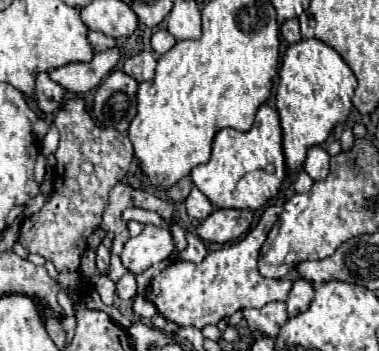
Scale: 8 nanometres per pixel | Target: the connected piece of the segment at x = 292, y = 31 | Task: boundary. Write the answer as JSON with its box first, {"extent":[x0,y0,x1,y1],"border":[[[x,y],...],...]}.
{"extent":[280,19,302,45],"border":[[[290,19],[290,21],[282,23],[282,25],[280,25],[280,35],[284,37],[284,41],[286,41],[288,45],[298,43],[298,41],[302,39],[302,37],[300,37],[300,29],[298,29],[298,19]]]}

